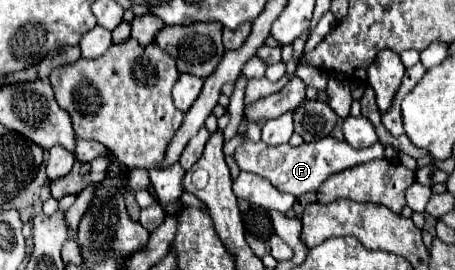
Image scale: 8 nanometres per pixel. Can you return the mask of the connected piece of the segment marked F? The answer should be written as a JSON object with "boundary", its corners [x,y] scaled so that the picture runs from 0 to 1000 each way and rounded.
{"boundary":[[[727,504],[701,519],[701,526],[684,526],[684,533],[662,533],[653,548],[635,541],[635,533],[618,533],[618,541],[587,541],[578,533],[578,519],[569,526],[552,526],[547,511],[534,519],[534,533],[512,563],[512,585],[521,600],[521,615],[530,630],[569,644],[578,659],[587,659],[596,681],[604,681],[604,696],[635,711],[644,726],[662,726],[670,711],[688,711],[697,704],[723,652],[776,622],[785,607],[824,593],[824,585],[842,585],[846,578],[846,541],[837,526],[824,526],[820,548],[771,548],[758,519],[736,519]]]}

